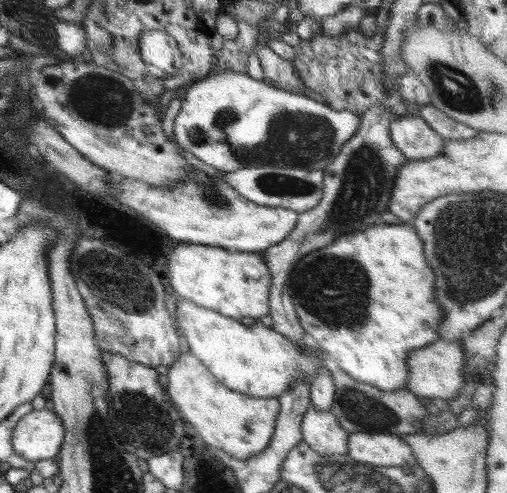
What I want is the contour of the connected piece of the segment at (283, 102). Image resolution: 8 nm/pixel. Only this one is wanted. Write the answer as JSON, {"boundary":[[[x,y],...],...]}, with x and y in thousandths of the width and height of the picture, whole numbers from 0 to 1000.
{"boundary":[[[420,144],[361,183],[365,195],[343,243],[345,284],[357,300],[379,308],[434,349],[458,349],[483,337],[525,335],[637,345],[710,254],[710,235],[690,223],[659,223],[635,203],[617,201],[592,187],[529,174],[519,162],[503,162],[479,146]]]}

